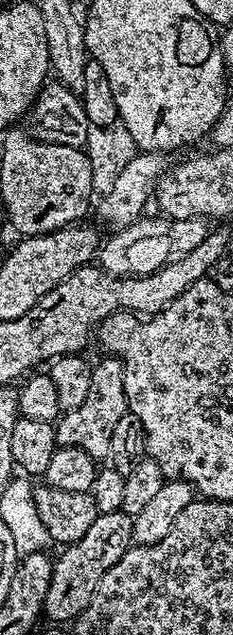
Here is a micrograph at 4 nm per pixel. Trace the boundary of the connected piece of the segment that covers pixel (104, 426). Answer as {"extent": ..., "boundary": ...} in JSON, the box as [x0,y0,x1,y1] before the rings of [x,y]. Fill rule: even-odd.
{"extent":[55,358,127,462],"boundary":[[[117,358],[103,360],[91,370],[89,398],[77,406],[77,410],[60,415],[55,424],[55,442],[59,446],[77,446],[83,448],[96,462],[107,460],[109,442],[113,439],[113,429],[127,411],[125,398],[125,378],[123,364]]]}

